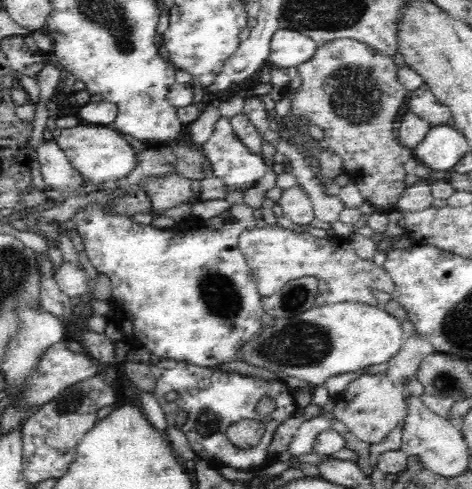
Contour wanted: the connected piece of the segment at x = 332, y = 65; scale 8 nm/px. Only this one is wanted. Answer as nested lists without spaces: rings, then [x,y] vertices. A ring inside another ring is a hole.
[[[336,39],[324,43],[320,48],[317,49],[316,54],[313,59],[303,63],[301,66],[297,67],[297,75],[299,76],[300,85],[297,91],[293,94],[291,99],[291,109],[289,114],[278,120],[279,126],[283,129],[285,135],[289,138],[289,142],[295,144],[298,149],[303,150],[308,155],[317,156],[318,151],[329,150],[334,154],[337,154],[343,160],[342,172],[346,174],[350,180],[357,186],[357,189],[361,193],[363,199],[371,203],[375,207],[376,211],[380,213],[388,214],[388,207],[394,208],[397,204],[398,198],[402,195],[402,192],[407,188],[404,183],[404,178],[406,177],[406,172],[404,171],[404,164],[413,157],[413,149],[404,147],[397,139],[395,133],[395,123],[400,117],[400,107],[406,99],[407,89],[398,81],[398,76],[396,76],[396,71],[398,71],[398,66],[394,63],[392,56],[384,55],[382,52],[376,52],[376,49],[370,48],[368,44],[355,41],[354,39]],[[303,122],[312,123],[323,129],[324,138],[320,142],[315,142],[307,132],[305,132],[306,126]]]

